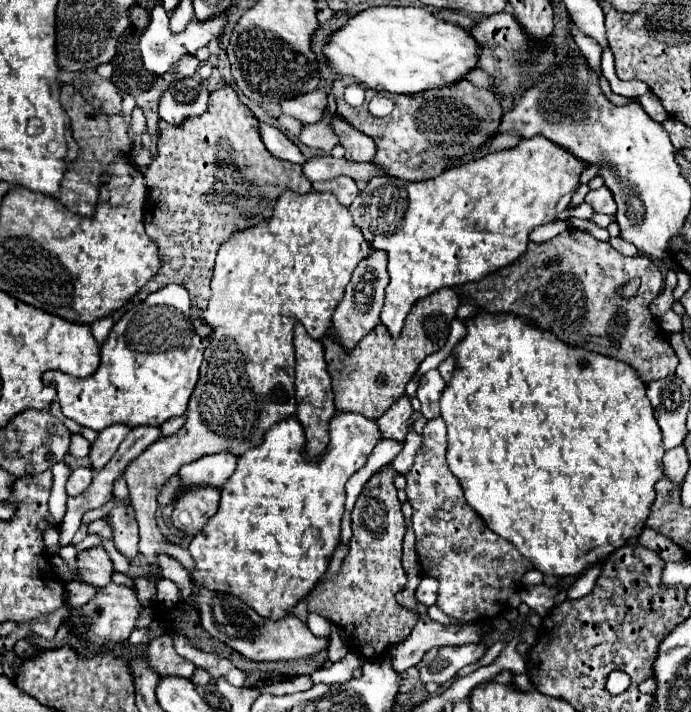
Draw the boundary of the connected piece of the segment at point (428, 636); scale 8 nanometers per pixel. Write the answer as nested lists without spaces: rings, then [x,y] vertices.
[[[417,604],[419,608],[419,622],[411,630],[411,634],[405,638],[405,642],[391,648],[391,664],[397,672],[405,672],[411,666],[417,666],[417,662],[423,658],[425,652],[439,646],[461,646],[461,644],[477,644],[485,636],[485,628],[491,628],[489,624],[449,624],[443,626],[435,620],[431,620],[425,612],[423,604]]]

